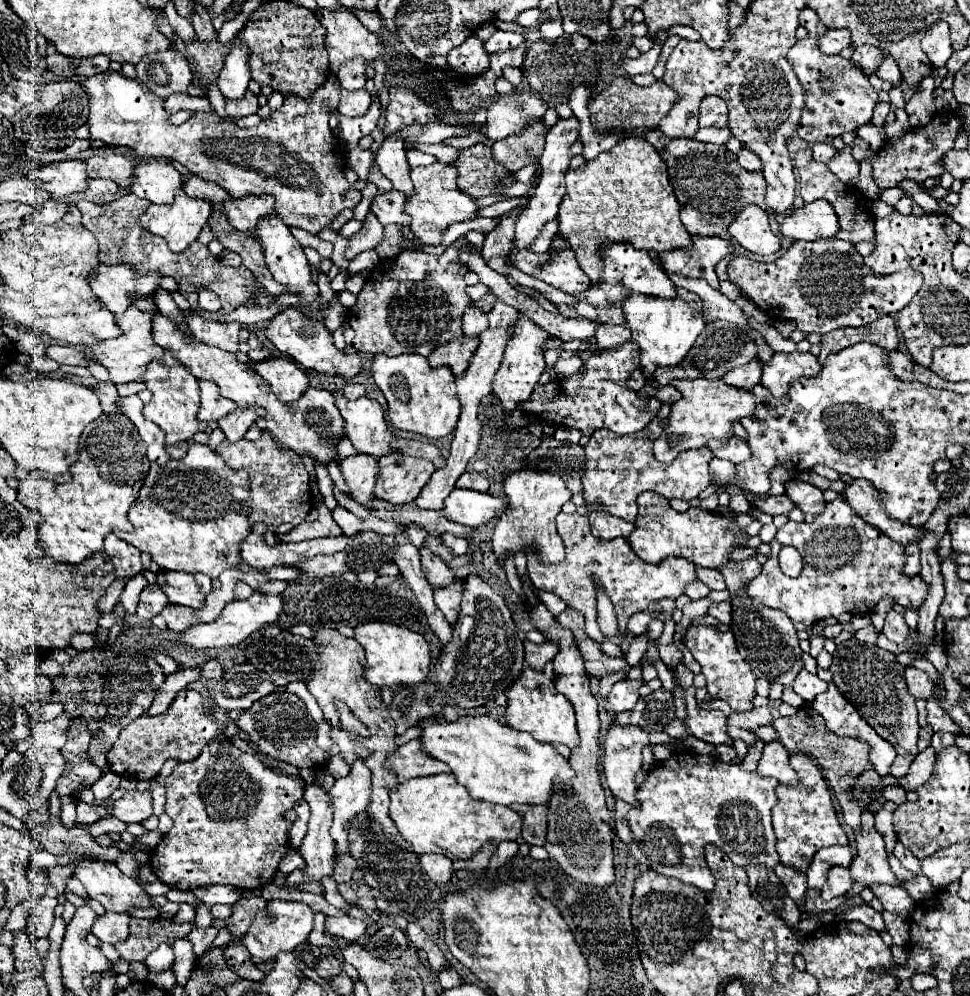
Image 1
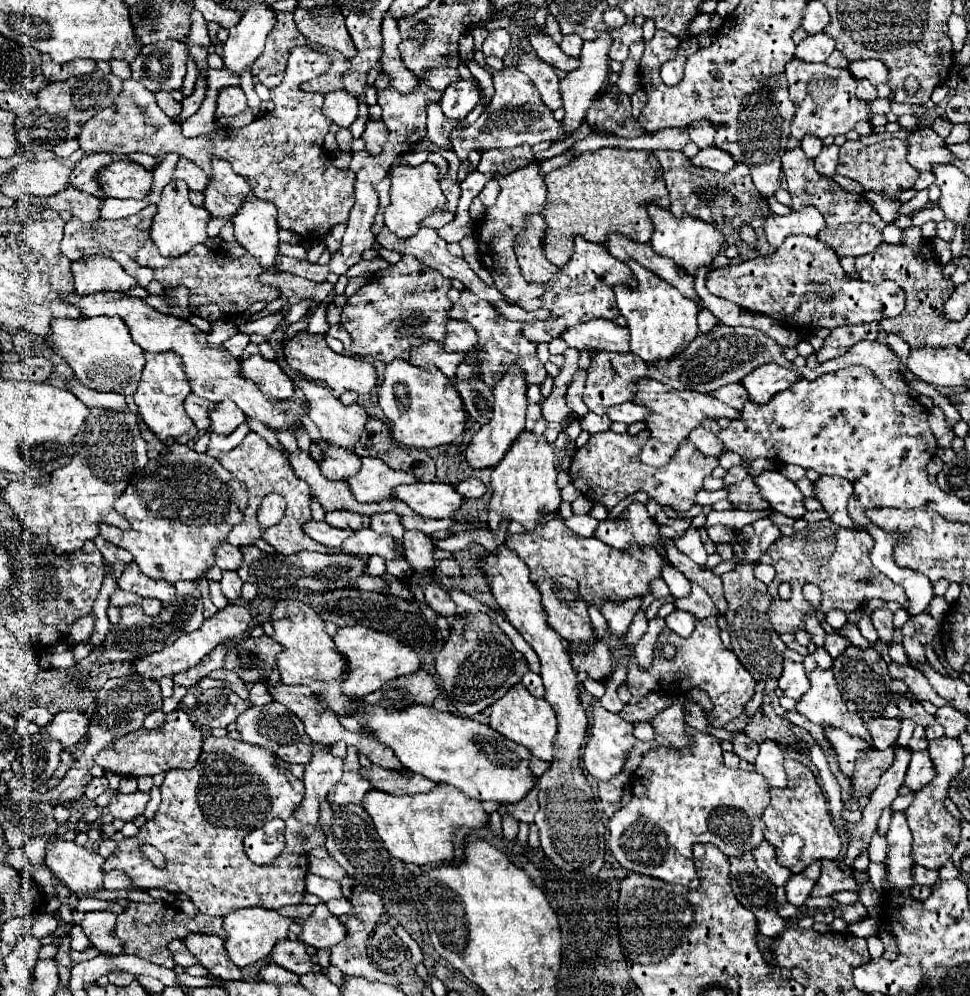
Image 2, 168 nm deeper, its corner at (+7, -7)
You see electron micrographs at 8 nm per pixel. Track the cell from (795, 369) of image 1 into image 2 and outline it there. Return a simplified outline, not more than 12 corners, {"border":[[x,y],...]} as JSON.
{"border":[[768,363],[742,385],[754,403],[768,403],[800,377]]}

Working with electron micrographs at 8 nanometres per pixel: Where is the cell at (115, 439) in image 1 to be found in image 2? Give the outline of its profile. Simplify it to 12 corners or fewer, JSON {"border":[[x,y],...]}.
{"border":[[90,409],[74,459],[2,499],[58,555],[100,523],[148,463],[130,411]]}

